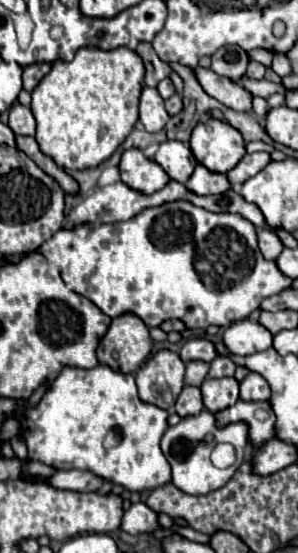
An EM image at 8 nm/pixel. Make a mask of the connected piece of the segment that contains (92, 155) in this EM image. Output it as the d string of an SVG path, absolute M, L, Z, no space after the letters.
M81 48L69 64L63 64L63 60L53 62L51 72L31 92L31 112L37 122L35 140L41 152L65 170L95 168L111 158L139 118L137 104L143 88L143 76L143 60L129 48L115 48L109 52L99 48Z

